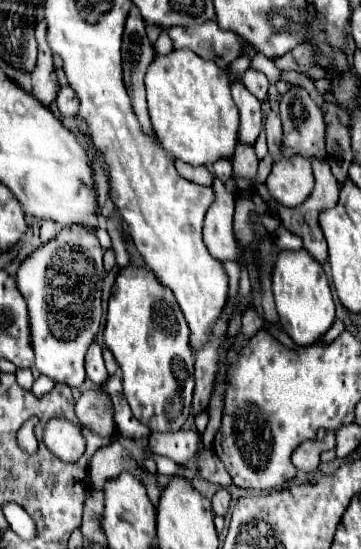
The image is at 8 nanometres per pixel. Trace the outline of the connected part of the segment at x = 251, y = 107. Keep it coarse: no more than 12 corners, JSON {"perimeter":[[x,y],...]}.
{"perimeter":[[236,80],[230,86],[240,112],[238,140],[254,144],[262,128],[260,100]]}

